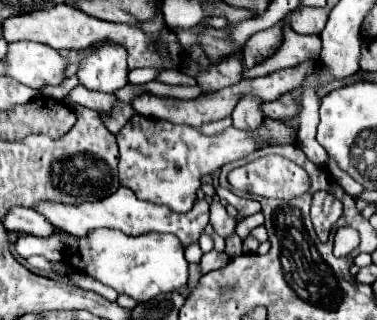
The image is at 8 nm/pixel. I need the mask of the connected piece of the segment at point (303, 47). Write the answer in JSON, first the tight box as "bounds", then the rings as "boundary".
{"bounds":[242,26,320,78],"boundary":[[[290,26],[284,28],[284,36],[286,36],[286,40],[284,40],[282,48],[268,60],[264,60],[262,64],[256,64],[254,68],[244,68],[242,78],[256,78],[256,76],[264,76],[274,70],[280,70],[280,68],[298,66],[300,62],[306,62],[306,60],[314,60],[314,62],[318,60],[318,54],[320,54],[318,36],[296,34]]]}

